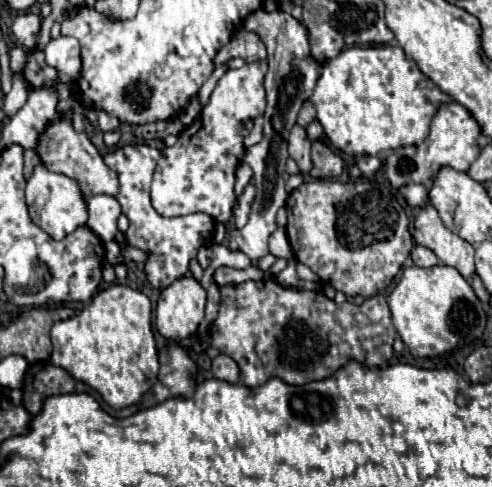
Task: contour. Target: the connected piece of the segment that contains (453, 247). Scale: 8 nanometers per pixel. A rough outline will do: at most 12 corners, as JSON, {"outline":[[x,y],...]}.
{"outline":[[426,205],[414,221],[414,241],[470,279],[474,245],[444,227]]}

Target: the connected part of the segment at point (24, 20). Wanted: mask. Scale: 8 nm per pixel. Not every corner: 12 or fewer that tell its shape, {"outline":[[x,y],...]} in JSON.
{"outline":[[18,15],[12,33],[24,49],[34,49],[38,15]]}

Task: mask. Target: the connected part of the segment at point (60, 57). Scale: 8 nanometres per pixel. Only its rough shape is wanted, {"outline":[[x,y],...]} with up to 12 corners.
{"outline":[[74,37],[52,39],[46,63],[62,83],[80,75],[80,43]]}

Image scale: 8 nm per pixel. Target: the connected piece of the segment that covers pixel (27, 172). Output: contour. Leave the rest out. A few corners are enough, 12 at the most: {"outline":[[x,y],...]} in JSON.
{"outline":[[34,151],[24,153],[24,177],[32,175],[32,169],[40,163]]}

